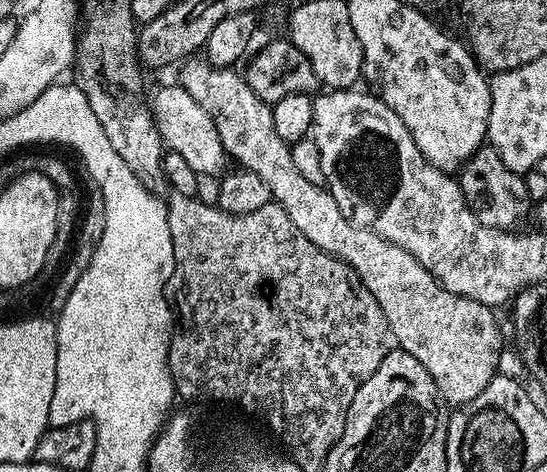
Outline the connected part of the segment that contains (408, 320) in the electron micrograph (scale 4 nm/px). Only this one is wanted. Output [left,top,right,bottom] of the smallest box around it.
[180,56,501,404]

